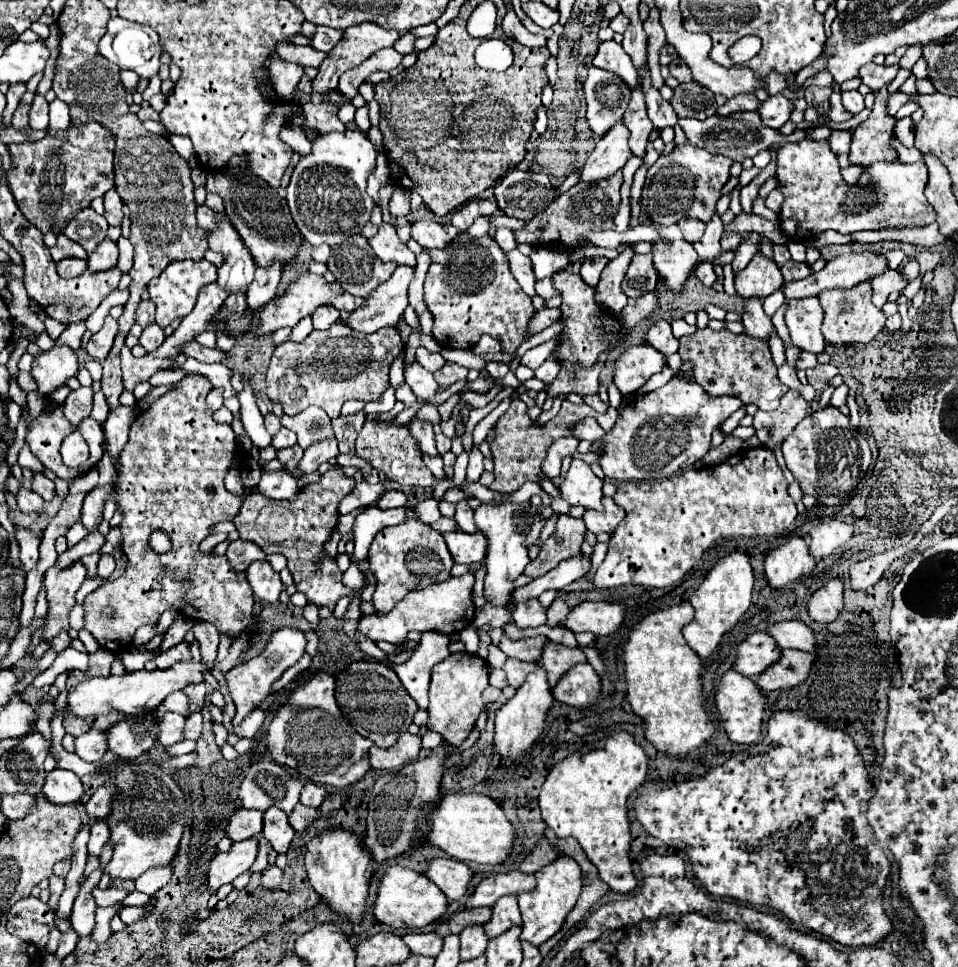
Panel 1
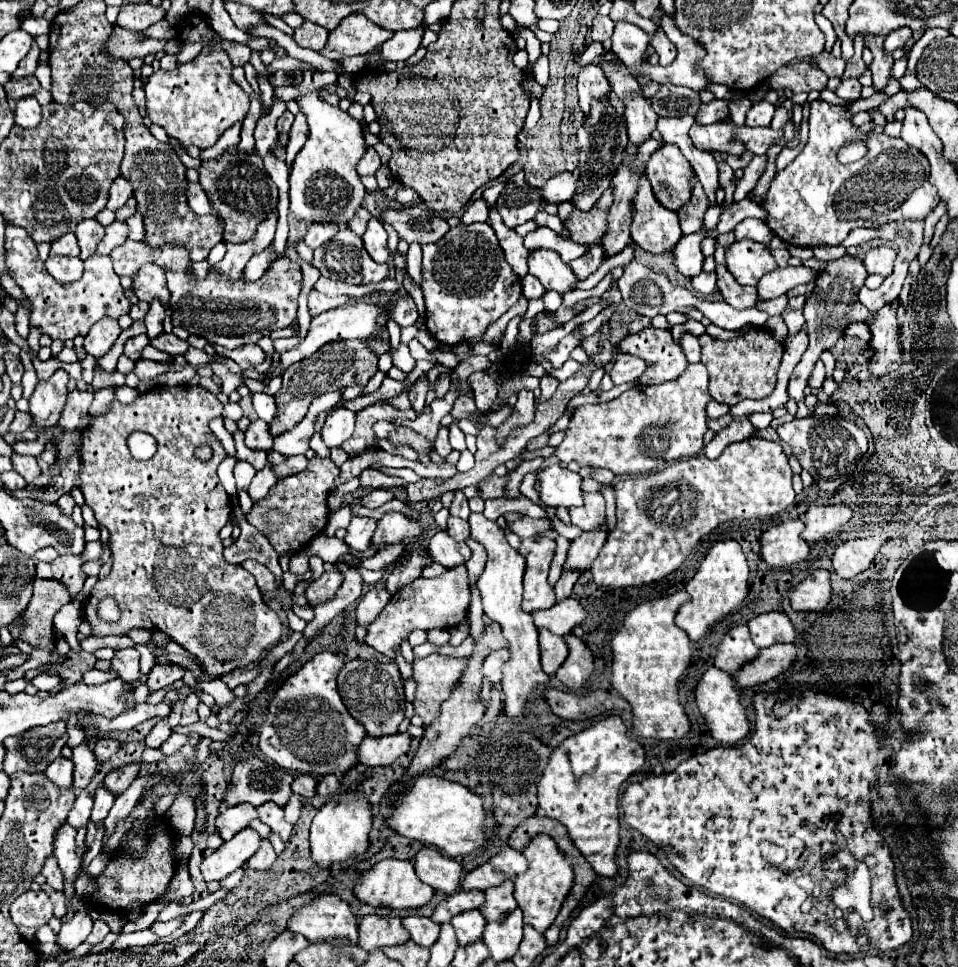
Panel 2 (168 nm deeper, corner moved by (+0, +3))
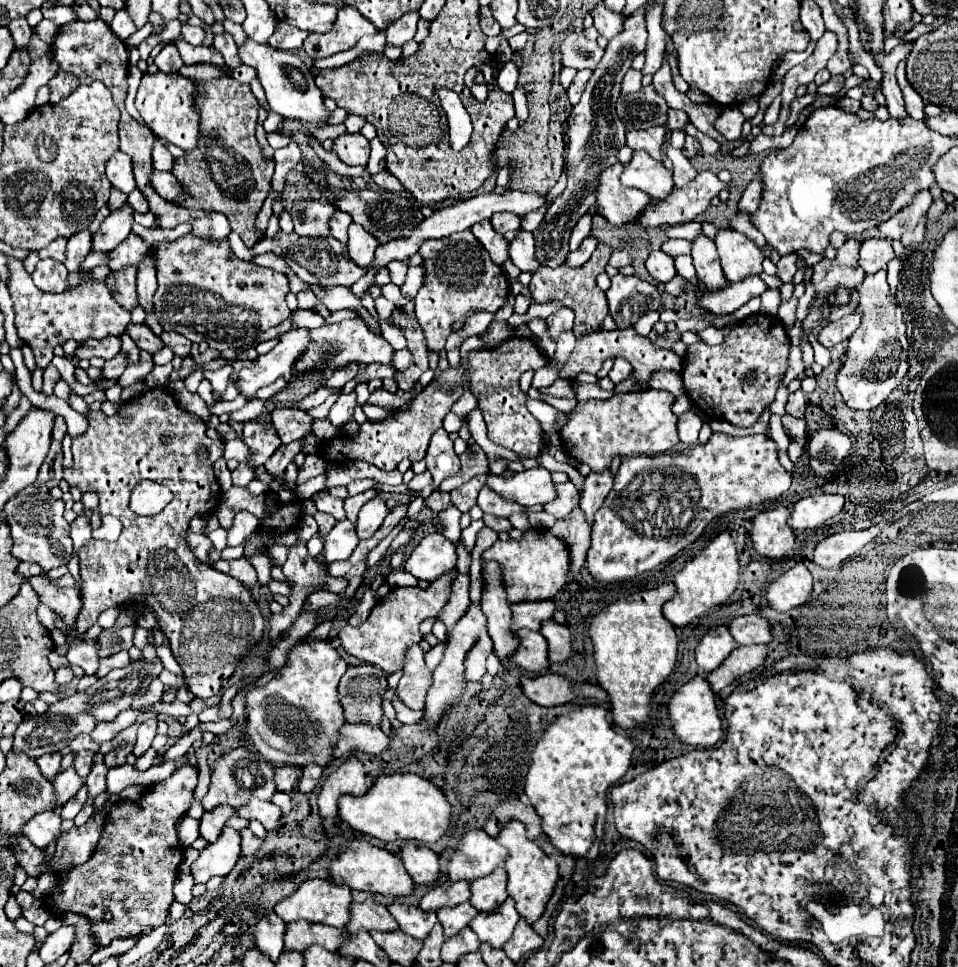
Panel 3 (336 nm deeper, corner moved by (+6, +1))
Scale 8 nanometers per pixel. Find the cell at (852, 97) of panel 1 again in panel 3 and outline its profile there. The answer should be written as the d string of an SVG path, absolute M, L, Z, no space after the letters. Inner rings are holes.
M831 76L825 84L819 86L819 94L831 96L831 94L837 94L843 86L845 86L845 76Z

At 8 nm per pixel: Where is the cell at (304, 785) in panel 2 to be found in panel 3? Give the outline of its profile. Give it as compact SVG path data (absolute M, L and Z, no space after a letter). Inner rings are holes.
M275 766L275 776L273 776L273 780L275 780L277 790L281 790L281 792L291 792L291 790L295 790L295 786L297 786L299 774L297 774L297 770L295 770L293 766Z

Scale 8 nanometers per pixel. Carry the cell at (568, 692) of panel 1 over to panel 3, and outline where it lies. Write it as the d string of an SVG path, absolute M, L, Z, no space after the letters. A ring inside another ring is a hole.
M547 620L541 624L539 632L547 640L551 662L569 660L569 656L571 656L571 632L565 624L557 624L555 620Z

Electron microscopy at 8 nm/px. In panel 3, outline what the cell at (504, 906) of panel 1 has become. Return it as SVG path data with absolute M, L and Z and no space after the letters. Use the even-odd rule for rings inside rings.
M495 868L491 874L471 880L469 882L471 884L471 904L479 912L495 910L495 906L499 906L507 898L505 882L507 882L507 874L503 868Z

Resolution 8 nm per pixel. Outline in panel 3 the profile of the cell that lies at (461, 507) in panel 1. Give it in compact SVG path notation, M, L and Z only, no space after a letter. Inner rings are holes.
M435 492L435 494L431 494L429 498L425 498L425 506L431 508L433 512L439 512L439 510L451 506L449 494L447 494L447 492Z

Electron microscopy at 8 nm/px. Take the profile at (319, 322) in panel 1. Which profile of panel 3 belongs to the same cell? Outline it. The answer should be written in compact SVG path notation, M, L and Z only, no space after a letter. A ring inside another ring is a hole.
M303 290L303 292L297 294L297 302L299 302L301 310L311 310L315 306L317 298L315 298L315 294L311 290Z

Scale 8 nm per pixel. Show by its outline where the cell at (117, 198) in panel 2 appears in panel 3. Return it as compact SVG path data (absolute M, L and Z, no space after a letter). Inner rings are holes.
M115 152L107 160L107 178L111 184L123 192L133 192L135 186L135 176L133 176L133 166L131 166L131 156L125 152Z

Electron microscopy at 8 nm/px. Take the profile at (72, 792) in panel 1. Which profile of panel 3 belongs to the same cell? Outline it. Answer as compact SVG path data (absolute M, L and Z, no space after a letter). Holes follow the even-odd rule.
M55 752L55 754L43 754L43 756L41 756L41 758L37 758L35 762L37 762L37 766L41 768L43 776L51 780L51 778L55 778L55 774L59 772L61 754L59 754L59 752Z

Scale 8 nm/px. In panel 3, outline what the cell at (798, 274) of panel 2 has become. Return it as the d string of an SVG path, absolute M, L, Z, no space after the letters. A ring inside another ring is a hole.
M751 276L739 282L729 282L723 288L707 290L703 284L699 284L699 290L695 292L695 304L709 314L715 316L727 316L741 308L747 300L761 296L767 290L767 284L759 276Z

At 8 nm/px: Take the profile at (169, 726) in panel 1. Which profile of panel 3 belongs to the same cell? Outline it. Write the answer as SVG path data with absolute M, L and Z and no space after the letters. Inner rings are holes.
M149 718L149 720L141 722L141 726L137 730L137 742L135 742L135 748L133 748L135 756L143 756L151 748L151 742L155 738L155 730L157 730L157 720L155 718Z

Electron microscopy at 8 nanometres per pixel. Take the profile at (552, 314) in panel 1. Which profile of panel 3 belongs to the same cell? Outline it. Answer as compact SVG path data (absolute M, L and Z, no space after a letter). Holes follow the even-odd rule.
M399 350L399 352L395 352L393 356L395 356L395 358L393 358L393 368L395 368L395 370L407 370L407 368L409 368L409 364L411 364L411 354L409 354L409 350Z

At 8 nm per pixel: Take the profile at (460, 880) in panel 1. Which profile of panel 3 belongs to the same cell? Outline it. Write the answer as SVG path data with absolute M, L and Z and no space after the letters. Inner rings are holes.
M413 840L405 842L399 852L407 874L415 884L427 884L431 886L439 876L439 862L437 854L427 848L425 844L417 844Z

